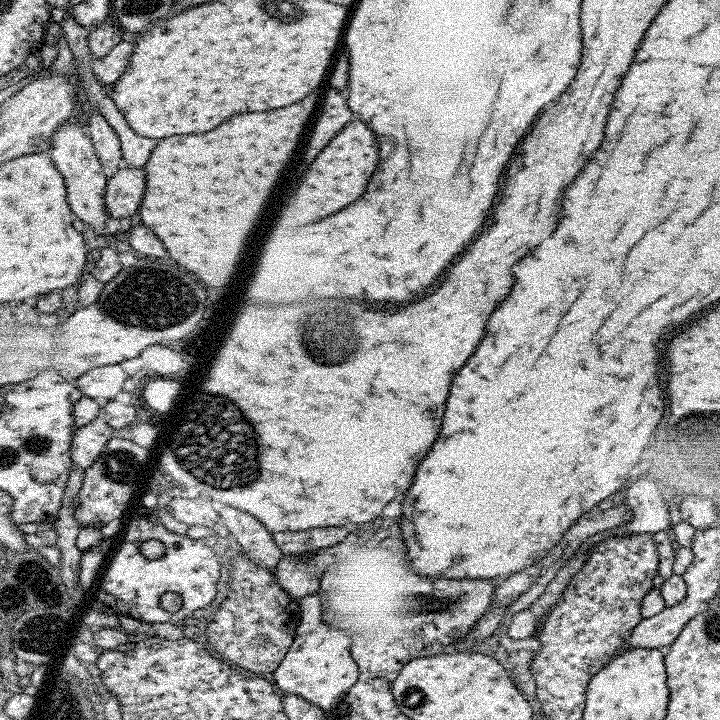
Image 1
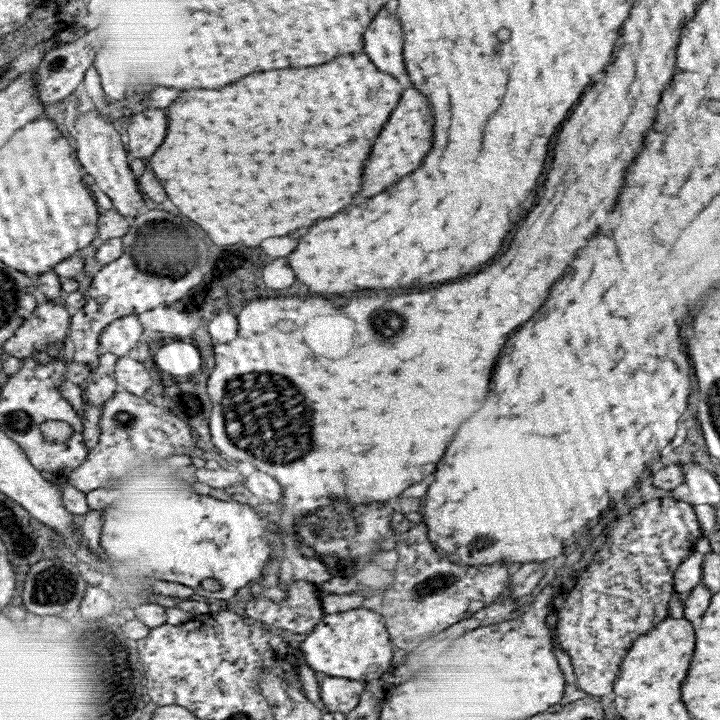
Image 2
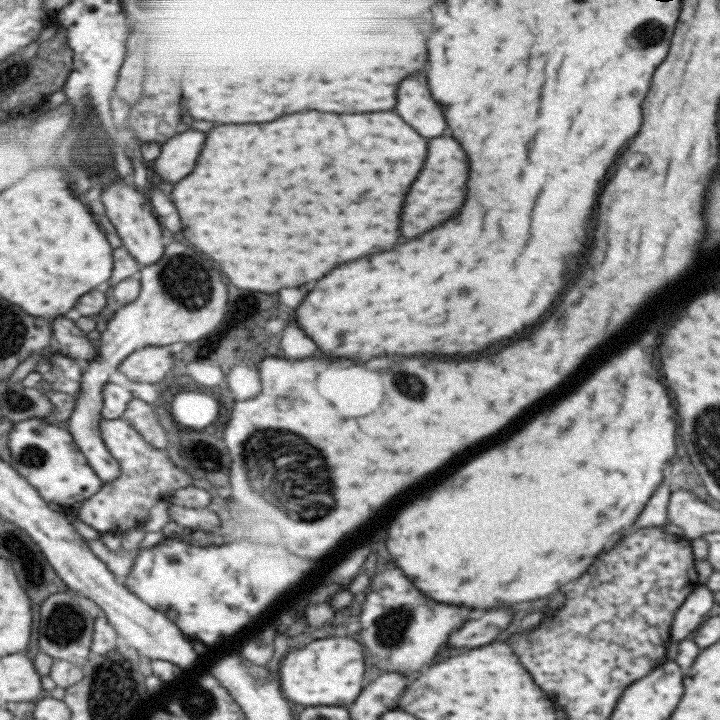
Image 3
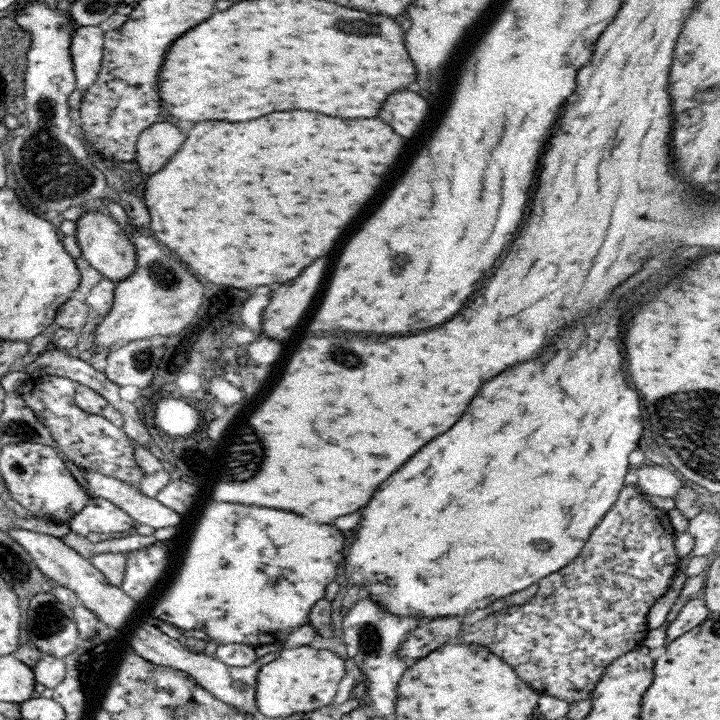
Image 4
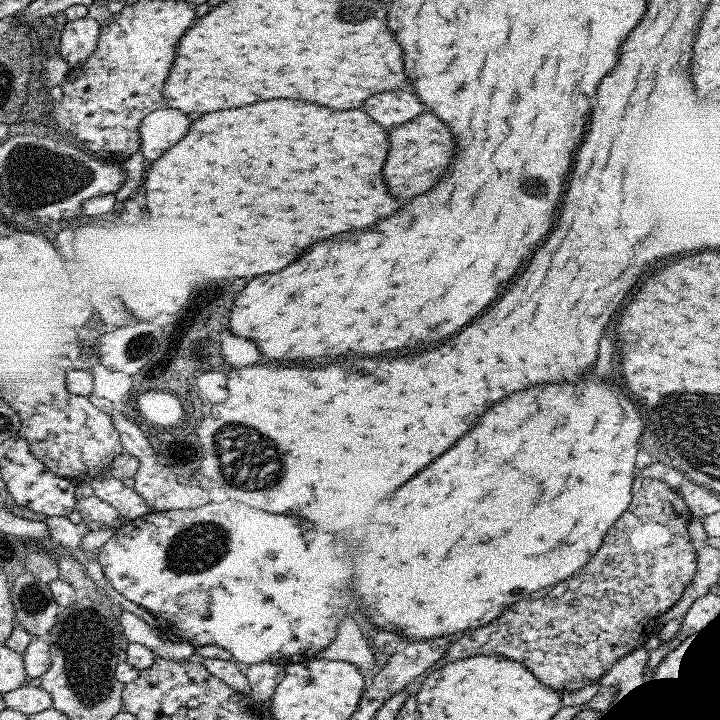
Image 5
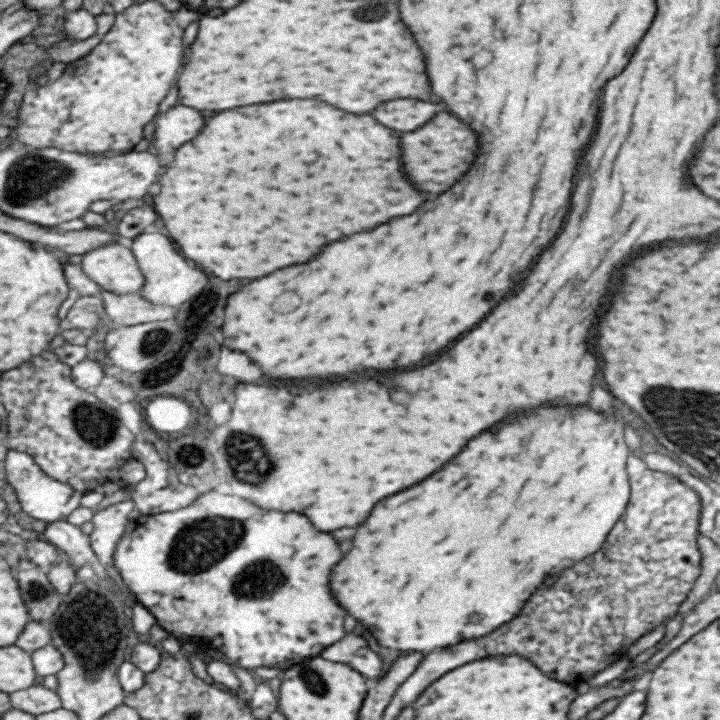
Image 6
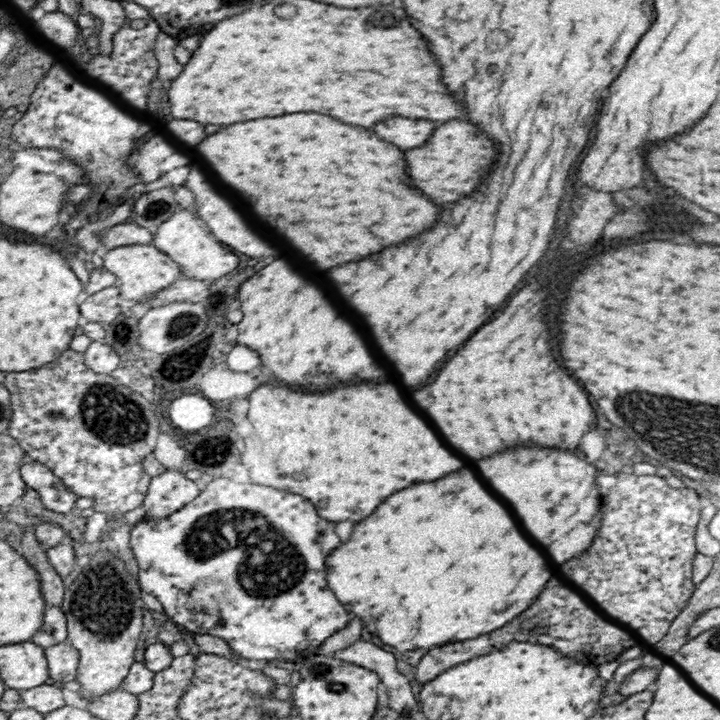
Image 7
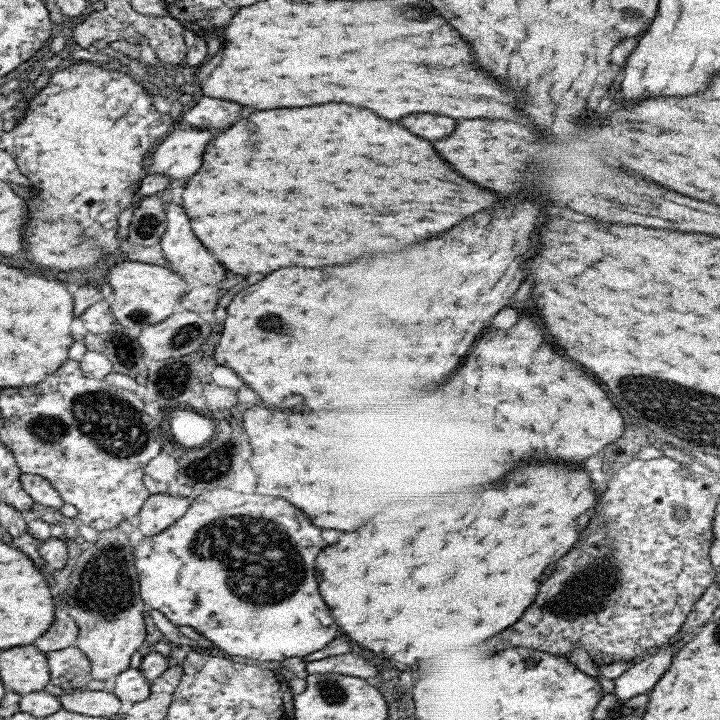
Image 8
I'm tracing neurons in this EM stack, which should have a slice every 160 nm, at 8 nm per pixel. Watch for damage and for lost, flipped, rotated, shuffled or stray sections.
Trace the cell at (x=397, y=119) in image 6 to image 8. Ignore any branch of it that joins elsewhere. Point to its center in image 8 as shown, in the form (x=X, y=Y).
(x=434, y=128)

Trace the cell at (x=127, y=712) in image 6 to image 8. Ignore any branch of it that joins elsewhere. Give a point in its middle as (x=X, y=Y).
(x=99, y=704)

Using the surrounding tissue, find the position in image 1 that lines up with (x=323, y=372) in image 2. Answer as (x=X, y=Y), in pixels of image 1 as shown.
(x=270, y=395)

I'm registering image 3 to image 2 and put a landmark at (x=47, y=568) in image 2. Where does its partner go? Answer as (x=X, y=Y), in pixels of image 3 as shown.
(x=56, y=610)

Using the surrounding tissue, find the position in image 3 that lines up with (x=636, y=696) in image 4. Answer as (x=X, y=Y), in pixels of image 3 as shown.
(x=658, y=715)

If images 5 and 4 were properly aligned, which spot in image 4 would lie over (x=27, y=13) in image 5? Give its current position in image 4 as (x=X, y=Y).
(x=31, y=15)

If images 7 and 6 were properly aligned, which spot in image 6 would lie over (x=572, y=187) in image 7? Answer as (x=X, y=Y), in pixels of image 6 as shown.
(x=579, y=180)

